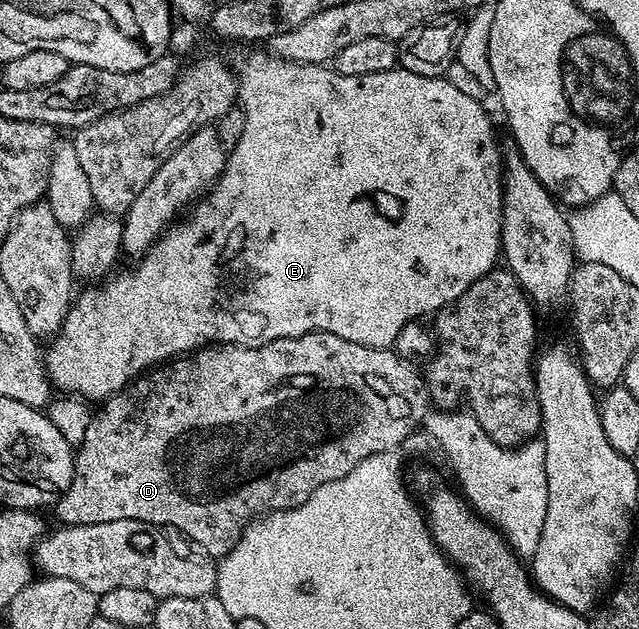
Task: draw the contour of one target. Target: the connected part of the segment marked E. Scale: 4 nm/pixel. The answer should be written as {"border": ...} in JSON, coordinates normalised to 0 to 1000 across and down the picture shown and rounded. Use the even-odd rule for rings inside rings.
{"border":[[[399,76],[388,92],[380,92],[371,105],[371,129],[374,146],[371,162],[383,181],[383,207],[368,234],[358,238],[355,259],[349,269],[344,283],[336,285],[335,297],[322,304],[316,318],[307,320],[304,326],[291,335],[285,350],[275,351],[255,367],[247,385],[235,393],[216,412],[218,424],[207,436],[199,436],[194,442],[182,445],[175,455],[167,455],[163,461],[136,461],[130,469],[119,472],[111,486],[105,491],[105,501],[99,510],[97,526],[78,539],[77,548],[70,556],[70,580],[74,583],[74,599],[80,603],[80,612],[88,622],[103,623],[111,630],[122,630],[130,636],[166,636],[174,628],[191,620],[200,607],[218,599],[219,595],[260,577],[263,572],[291,566],[302,556],[310,556],[332,547],[354,547],[358,550],[413,550],[435,537],[457,537],[471,534],[484,528],[515,528],[521,534],[534,534],[534,541],[552,541],[552,547],[571,547],[577,553],[596,553],[604,556],[617,552],[621,534],[628,521],[634,521],[643,512],[656,512],[662,504],[679,501],[696,486],[704,486],[714,480],[726,464],[734,459],[742,448],[753,445],[765,431],[776,428],[778,418],[784,410],[784,350],[787,348],[787,254],[789,240],[781,240],[781,226],[775,221],[775,200],[768,196],[768,188],[762,183],[762,175],[754,161],[742,157],[737,153],[728,153],[720,141],[712,140],[709,134],[700,130],[698,122],[689,121],[653,121],[653,114],[640,114],[629,108],[604,111],[603,114],[577,114],[577,121],[540,121],[531,118],[523,108],[512,102],[491,105],[482,99],[454,99],[444,92],[433,92],[429,86],[412,76]],[[178,480],[194,480],[199,485],[200,499],[178,499],[174,494],[174,485]]]}

